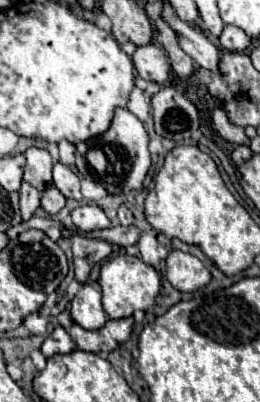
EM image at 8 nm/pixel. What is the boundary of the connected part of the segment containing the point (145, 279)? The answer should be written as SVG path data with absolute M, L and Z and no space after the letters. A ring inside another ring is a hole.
M118 255L110 261L106 261L100 269L100 279L98 279L100 287L102 287L102 305L104 311L112 317L112 319L124 319L130 317L136 309L146 311L148 307L156 305L156 297L160 293L160 273L146 265L142 259L138 257L124 257Z

